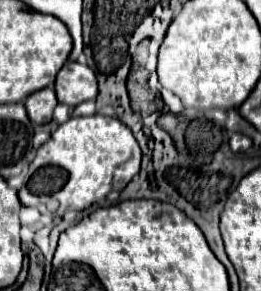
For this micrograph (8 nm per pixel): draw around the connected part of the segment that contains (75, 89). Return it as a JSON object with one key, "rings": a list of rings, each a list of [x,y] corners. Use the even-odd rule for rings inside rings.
{"rings":[[[67,61],[57,73],[55,91],[59,103],[77,107],[83,101],[97,97],[97,77],[95,71],[77,61]]]}

